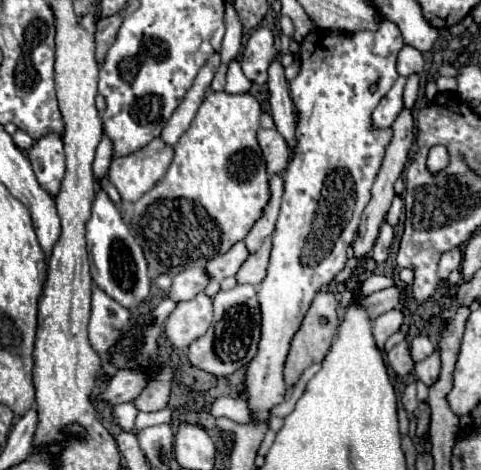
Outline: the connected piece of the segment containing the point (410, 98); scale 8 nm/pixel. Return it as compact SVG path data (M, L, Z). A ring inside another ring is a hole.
M410 75L406 81L406 89L404 89L404 105L406 109L414 109L418 97L418 75Z

